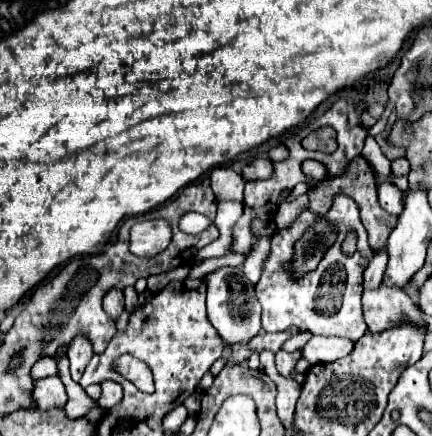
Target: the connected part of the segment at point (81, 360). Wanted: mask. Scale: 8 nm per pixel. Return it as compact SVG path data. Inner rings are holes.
M76 336L76 340L70 344L68 350L68 360L70 360L70 374L74 382L80 382L84 368L88 366L90 358L92 358L92 346L84 340L84 336Z

